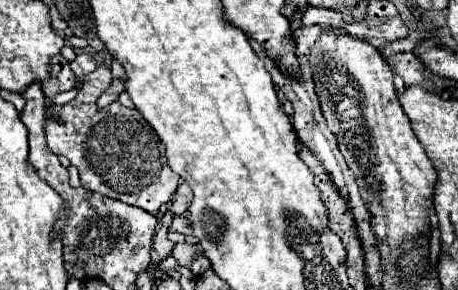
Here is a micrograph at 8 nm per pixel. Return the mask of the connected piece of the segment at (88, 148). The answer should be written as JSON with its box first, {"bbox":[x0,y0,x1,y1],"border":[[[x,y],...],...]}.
{"bbox":[45,65,179,215],"border":[[[101,65],[81,81],[81,89],[73,101],[65,105],[49,105],[47,113],[59,117],[61,123],[45,123],[47,145],[55,155],[65,155],[71,165],[79,169],[81,185],[89,191],[97,191],[157,215],[161,205],[171,201],[171,195],[179,185],[179,175],[171,171],[161,139],[139,111],[127,109],[121,103],[111,103],[105,109],[95,107],[97,97],[109,87],[109,83],[111,71]]]}

